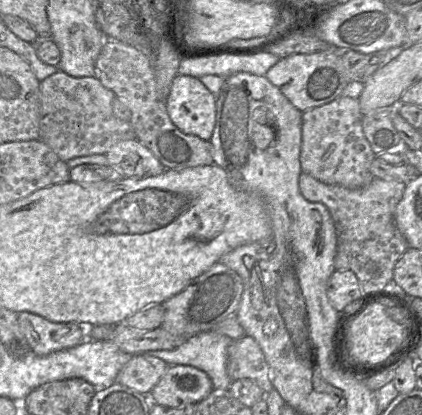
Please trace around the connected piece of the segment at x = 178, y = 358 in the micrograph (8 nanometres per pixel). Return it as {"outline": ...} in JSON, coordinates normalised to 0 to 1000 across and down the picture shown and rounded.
{"outline":[[[491,795],[441,817],[436,827],[410,843],[370,843],[344,851],[384,865],[398,880],[450,880],[469,887],[495,906],[505,937],[540,940],[550,916],[540,906],[536,887],[538,843],[550,824],[552,819],[536,807]]]}

